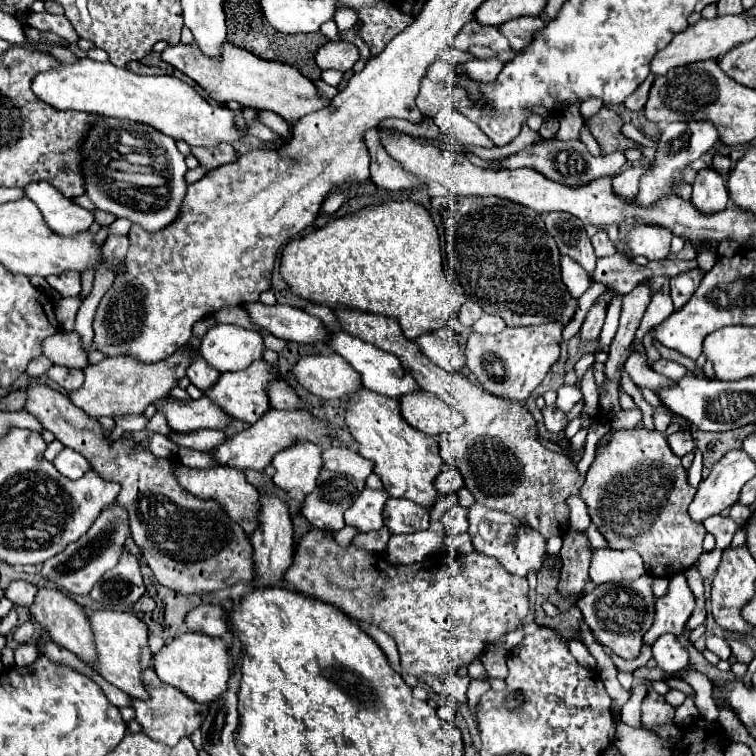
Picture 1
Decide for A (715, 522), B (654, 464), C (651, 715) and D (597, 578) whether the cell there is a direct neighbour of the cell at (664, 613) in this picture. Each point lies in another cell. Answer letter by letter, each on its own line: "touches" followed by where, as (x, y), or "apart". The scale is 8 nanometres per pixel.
A: apart
B: touches (675, 572)
C: apart
D: apart

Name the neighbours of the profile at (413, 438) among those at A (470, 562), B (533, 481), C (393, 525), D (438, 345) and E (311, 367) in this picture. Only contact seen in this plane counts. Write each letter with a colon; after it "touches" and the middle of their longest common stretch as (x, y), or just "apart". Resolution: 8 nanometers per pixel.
A: apart
B: touches (439, 453)
C: touches (410, 500)
D: apart
E: touches (353, 393)

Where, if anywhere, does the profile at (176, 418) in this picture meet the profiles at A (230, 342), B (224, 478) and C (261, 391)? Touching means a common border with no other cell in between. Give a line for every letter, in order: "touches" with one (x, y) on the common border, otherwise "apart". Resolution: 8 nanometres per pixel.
A: apart
B: apart
C: touches (220, 406)

